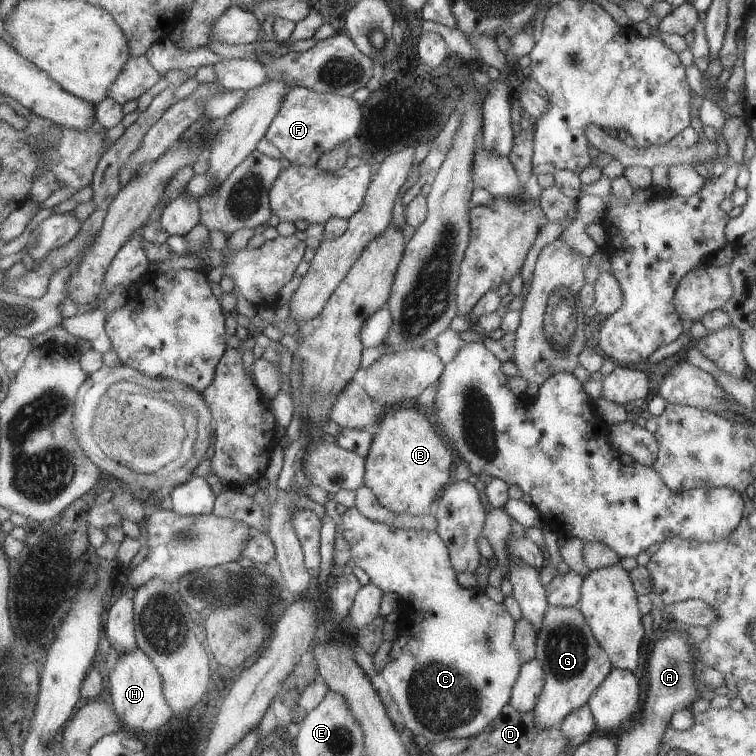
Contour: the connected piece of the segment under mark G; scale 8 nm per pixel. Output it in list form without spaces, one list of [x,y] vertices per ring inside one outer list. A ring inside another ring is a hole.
[[[548,606],[540,630],[536,632],[534,658],[544,671],[544,684],[532,709],[532,722],[539,731],[561,725],[573,710],[586,705],[612,670],[610,661],[593,639],[577,606]]]

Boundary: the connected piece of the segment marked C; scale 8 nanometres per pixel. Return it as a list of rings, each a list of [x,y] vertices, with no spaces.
[[[355,506],[341,515],[339,531],[343,540],[350,544],[354,566],[361,568],[381,593],[396,594],[403,605],[411,606],[409,630],[395,632],[389,662],[378,675],[378,683],[387,690],[401,716],[402,726],[421,743],[469,739],[482,732],[510,703],[510,693],[522,666],[514,650],[515,623],[504,605],[489,600],[479,588],[465,589],[457,584],[448,550],[436,531],[393,528],[369,520]]]

